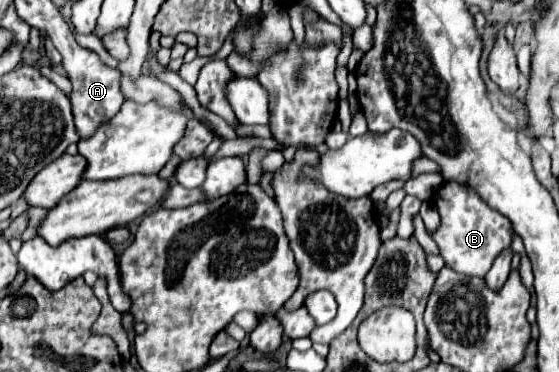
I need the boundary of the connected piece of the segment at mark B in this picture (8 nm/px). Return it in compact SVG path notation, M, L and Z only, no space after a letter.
M447 182L437 190L437 196L441 198L435 200L441 214L441 226L431 232L431 238L437 242L445 264L459 274L485 276L495 256L511 244L511 222L507 222L497 210L489 208L469 186Z

